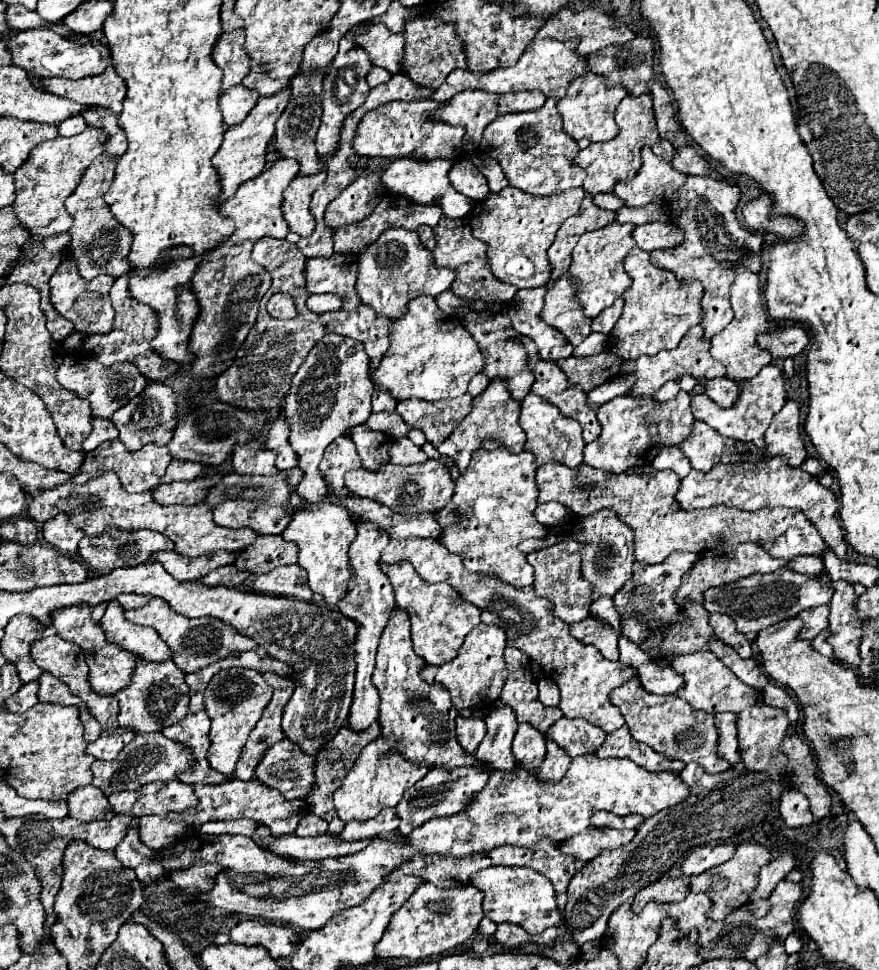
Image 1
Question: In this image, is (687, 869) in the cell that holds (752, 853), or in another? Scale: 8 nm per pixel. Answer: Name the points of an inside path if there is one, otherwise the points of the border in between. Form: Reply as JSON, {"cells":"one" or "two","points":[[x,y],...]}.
{"cells":"two","points":[[688,880],[691,875],[702,874],[702,872],[706,872],[710,868],[728,862],[730,858],[734,857],[739,845]]}

